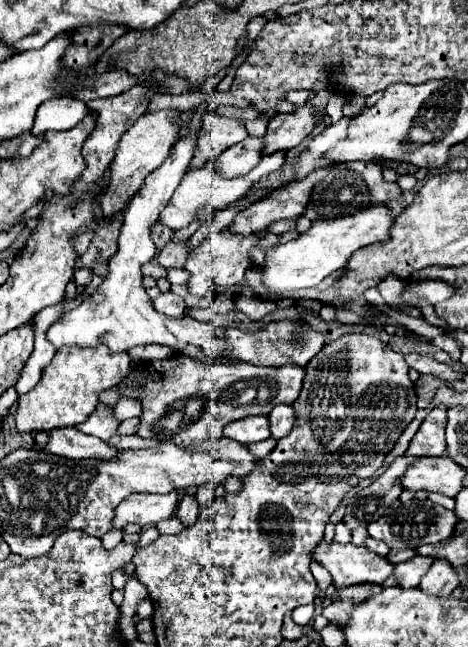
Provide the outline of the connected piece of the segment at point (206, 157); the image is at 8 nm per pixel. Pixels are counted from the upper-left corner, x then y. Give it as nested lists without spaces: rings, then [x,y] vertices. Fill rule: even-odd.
[[[214,111],[204,115],[204,127],[198,133],[198,145],[194,151],[192,167],[200,167],[202,163],[210,163],[212,159],[220,157],[224,149],[240,143],[248,135],[242,119],[228,119]]]

